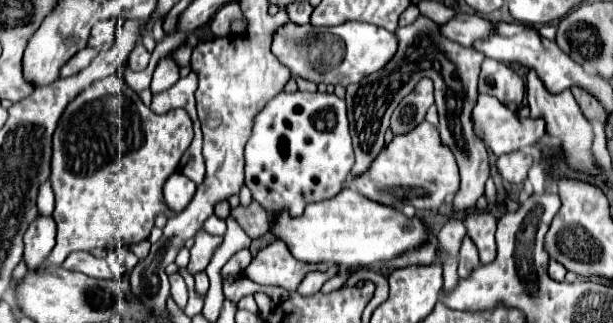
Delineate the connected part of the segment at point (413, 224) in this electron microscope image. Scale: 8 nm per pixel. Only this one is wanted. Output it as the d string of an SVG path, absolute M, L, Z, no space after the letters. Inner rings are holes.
M341 189L333 199L309 203L299 217L291 217L289 211L283 209L269 217L269 231L287 245L295 259L307 263L323 261L339 267L383 265L383 261L389 261L407 249L417 249L423 241L431 239L417 217L409 219L403 213L395 213L395 209L375 205L375 201L359 197L353 189Z

